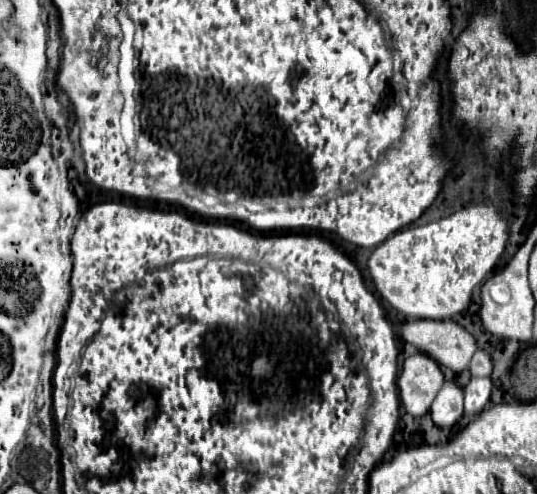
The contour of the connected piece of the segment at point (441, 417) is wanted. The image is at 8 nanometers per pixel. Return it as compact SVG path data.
M447 380L431 406L431 418L437 426L453 426L463 414L463 388Z

